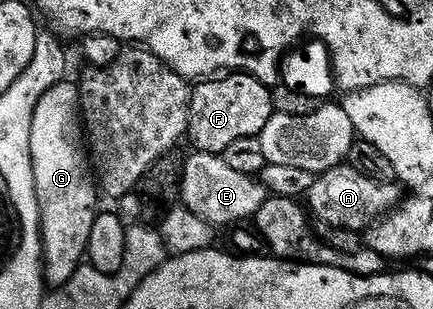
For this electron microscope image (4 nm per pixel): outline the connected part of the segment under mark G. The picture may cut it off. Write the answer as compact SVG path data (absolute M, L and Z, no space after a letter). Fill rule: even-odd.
M64 80L58 83L61 90L53 86L44 91L31 122L31 164L37 176L45 216L45 243L41 245L43 277L53 288L65 287L86 261L87 252L79 252L75 244L71 244L71 218L81 220L81 206L85 208L85 202L99 200L98 183L91 173L91 162L87 157L87 142L84 137L81 139L83 114L81 110L73 114L74 90L69 90L72 83ZM53 110L61 110L61 114L53 118Z

